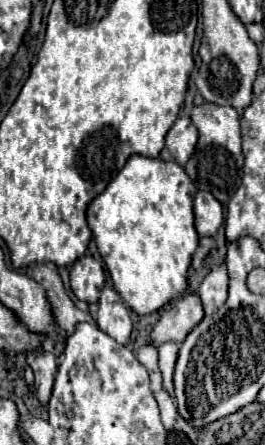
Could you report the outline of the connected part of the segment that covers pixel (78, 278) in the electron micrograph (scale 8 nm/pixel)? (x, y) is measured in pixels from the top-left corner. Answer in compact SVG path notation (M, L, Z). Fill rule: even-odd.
M85 254L83 258L79 258L73 268L71 268L71 290L75 292L75 296L83 302L97 302L99 300L99 292L105 284L105 272L103 266L91 256Z

